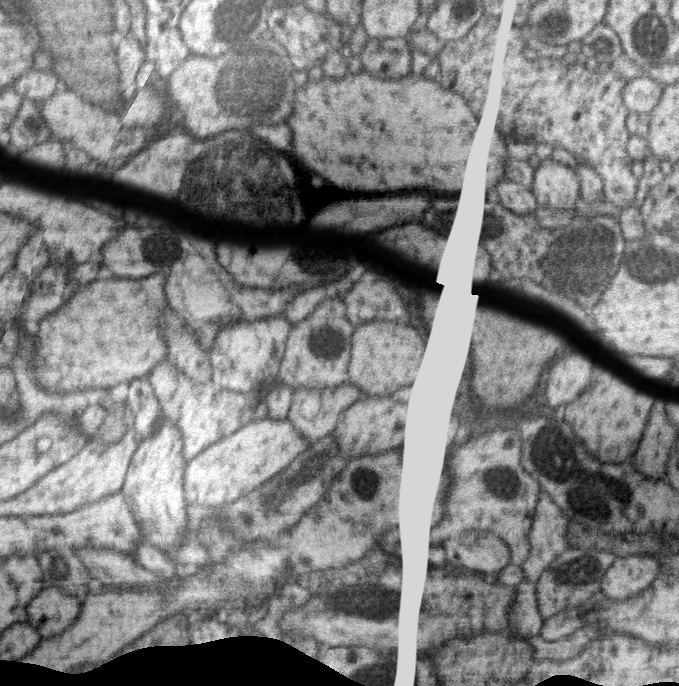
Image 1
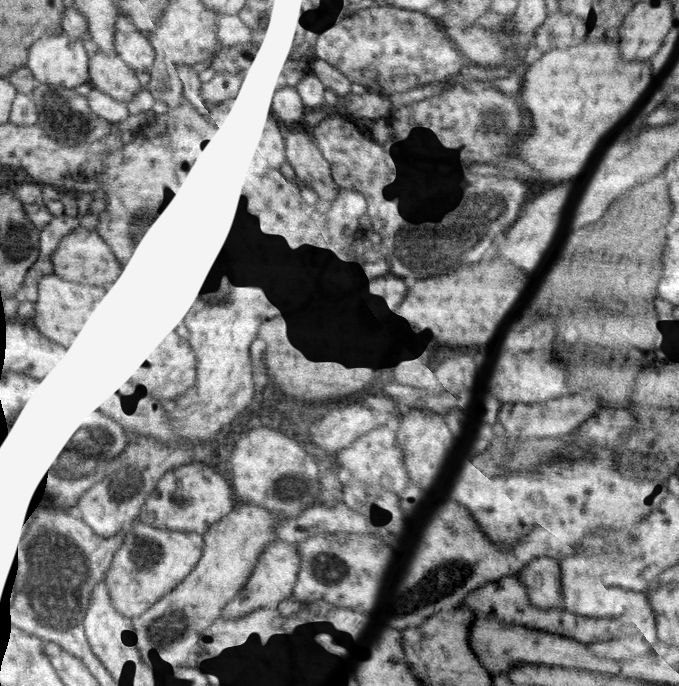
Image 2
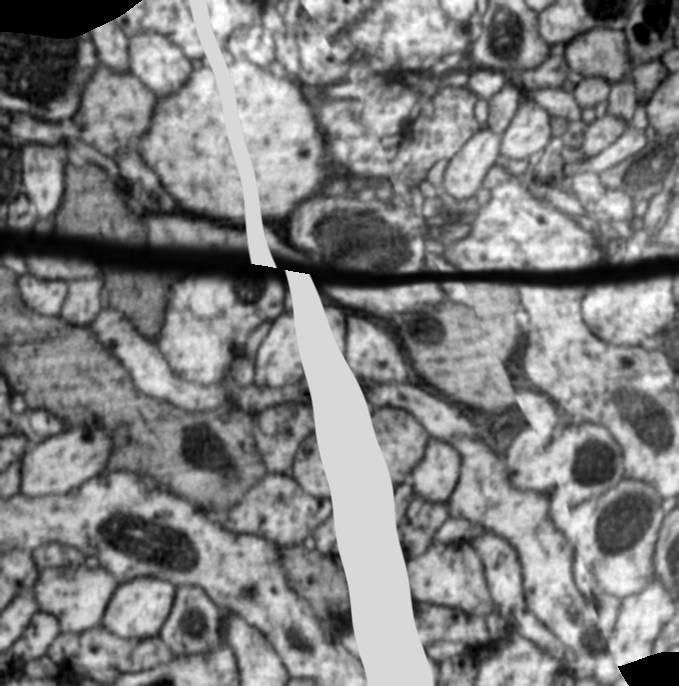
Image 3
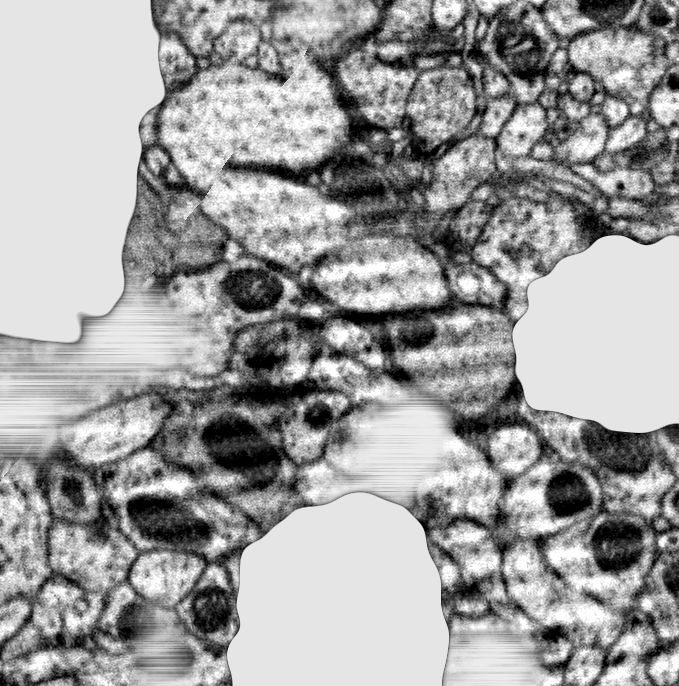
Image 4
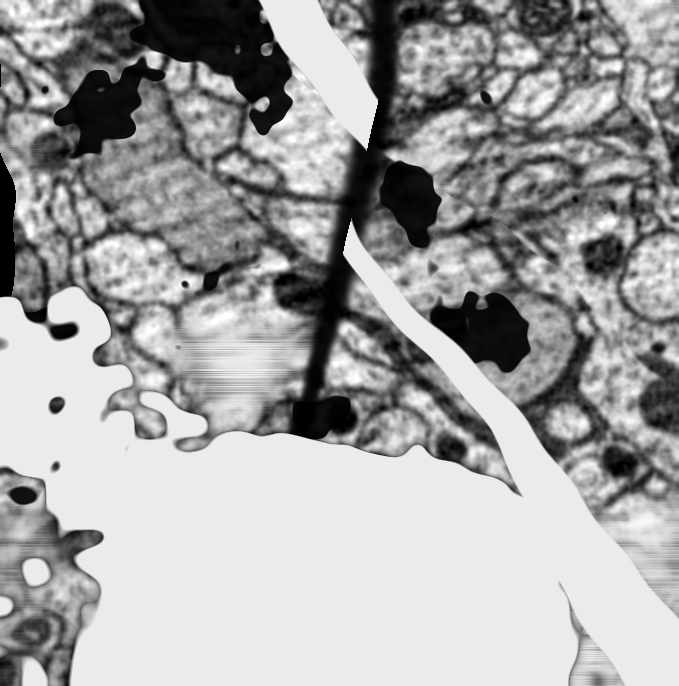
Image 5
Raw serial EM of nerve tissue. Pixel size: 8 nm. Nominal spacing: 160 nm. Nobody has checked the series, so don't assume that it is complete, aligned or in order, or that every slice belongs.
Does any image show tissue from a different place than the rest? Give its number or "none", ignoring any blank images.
none

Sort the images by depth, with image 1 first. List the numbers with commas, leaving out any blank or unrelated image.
1, 5, 4, 3, 2

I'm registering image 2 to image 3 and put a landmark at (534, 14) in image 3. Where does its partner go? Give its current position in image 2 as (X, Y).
(225, 21)

